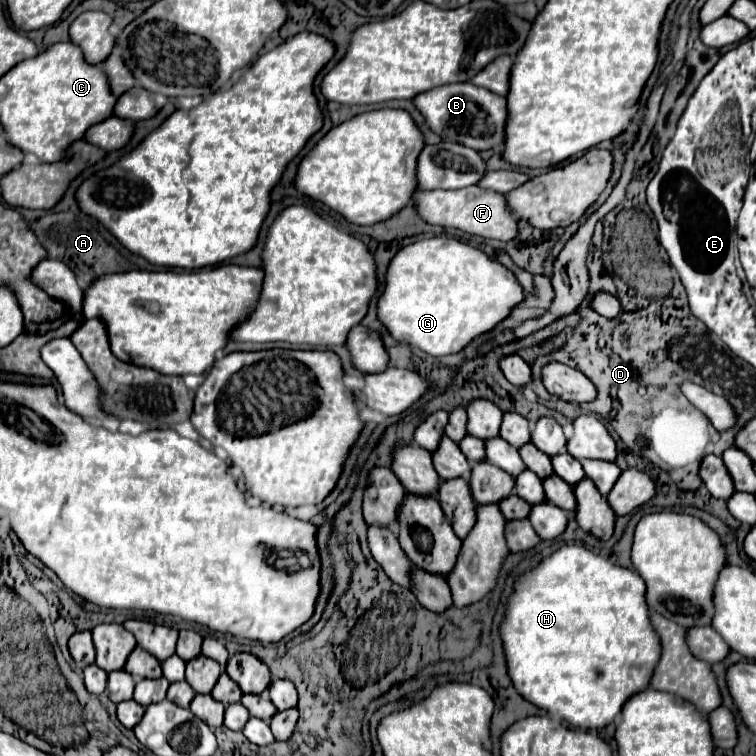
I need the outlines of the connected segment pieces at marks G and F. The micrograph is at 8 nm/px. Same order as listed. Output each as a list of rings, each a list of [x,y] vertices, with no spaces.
[[[430,237],[402,247],[392,257],[386,269],[384,287],[376,299],[376,313],[392,339],[424,351],[426,355],[440,357],[456,353],[474,337],[492,331],[510,313],[510,309],[522,301],[522,297],[522,289],[512,271],[492,261],[484,251],[460,243],[458,239]]]
[[[466,187],[466,189],[454,189],[454,191],[414,191],[412,201],[416,207],[416,213],[430,225],[440,227],[452,227],[460,229],[470,235],[478,235],[484,239],[496,239],[496,241],[510,241],[516,237],[516,219],[506,209],[506,199],[502,193],[484,191],[480,187]]]

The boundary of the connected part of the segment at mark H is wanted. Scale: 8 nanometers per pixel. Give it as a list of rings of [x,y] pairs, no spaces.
[[[578,545],[556,549],[516,579],[498,631],[508,677],[520,697],[580,731],[602,729],[620,713],[628,695],[646,689],[660,655],[644,603],[644,581],[632,569],[618,567]]]

